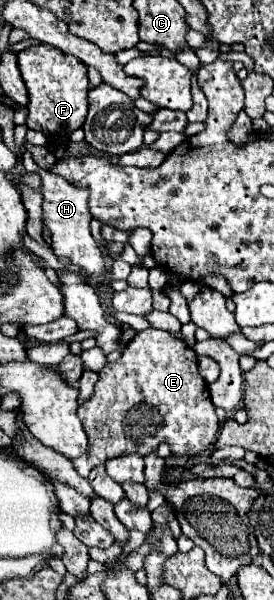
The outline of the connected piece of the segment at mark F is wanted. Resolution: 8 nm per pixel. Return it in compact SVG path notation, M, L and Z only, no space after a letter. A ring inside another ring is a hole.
M38 44L18 54L18 66L30 98L26 120L30 130L38 130L42 134L72 134L84 124L88 112L86 94L90 90L90 84L88 68L78 62L78 58L64 54L54 46Z

